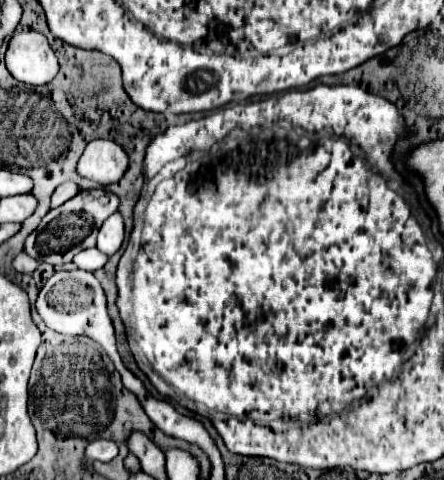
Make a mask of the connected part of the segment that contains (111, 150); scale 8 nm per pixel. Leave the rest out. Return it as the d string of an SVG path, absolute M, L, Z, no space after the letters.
M112 140L90 142L78 162L78 174L82 178L98 182L100 186L118 182L126 170L128 170L128 154L120 144Z

